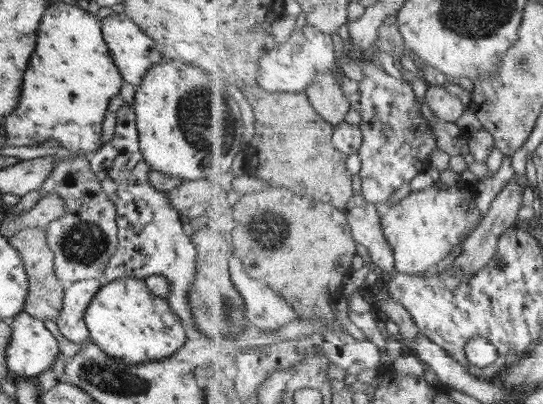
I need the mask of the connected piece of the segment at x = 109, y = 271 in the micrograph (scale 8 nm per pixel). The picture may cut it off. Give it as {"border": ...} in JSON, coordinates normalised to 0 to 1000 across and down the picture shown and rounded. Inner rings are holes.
{"border":[[[228,257],[212,282],[210,332],[160,394],[166,423],[180,441],[215,530],[215,614],[192,663],[188,703],[223,686],[260,693],[273,683],[302,686],[311,700],[308,752],[326,775],[344,834],[363,834],[341,738],[359,683],[359,616],[343,579],[348,554],[313,512],[304,478],[287,473],[269,446],[274,413],[258,379],[243,265]]]}

